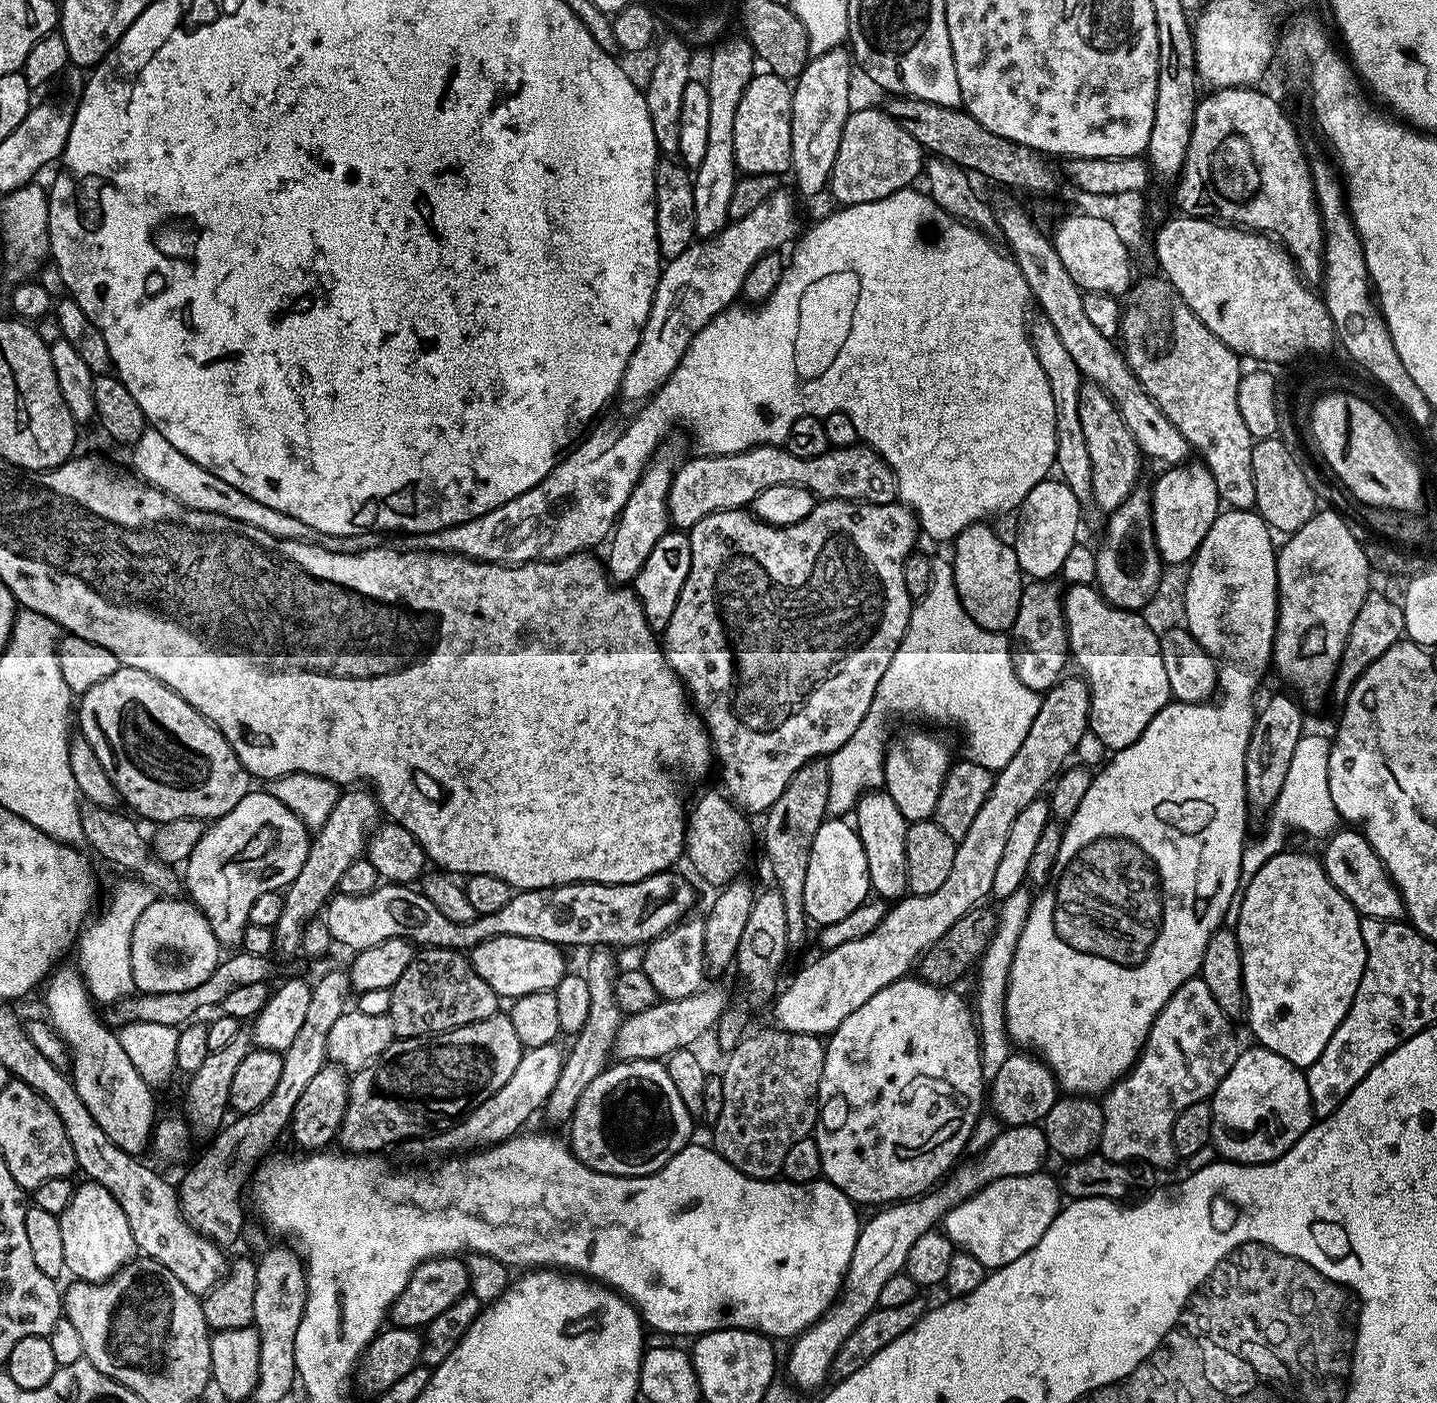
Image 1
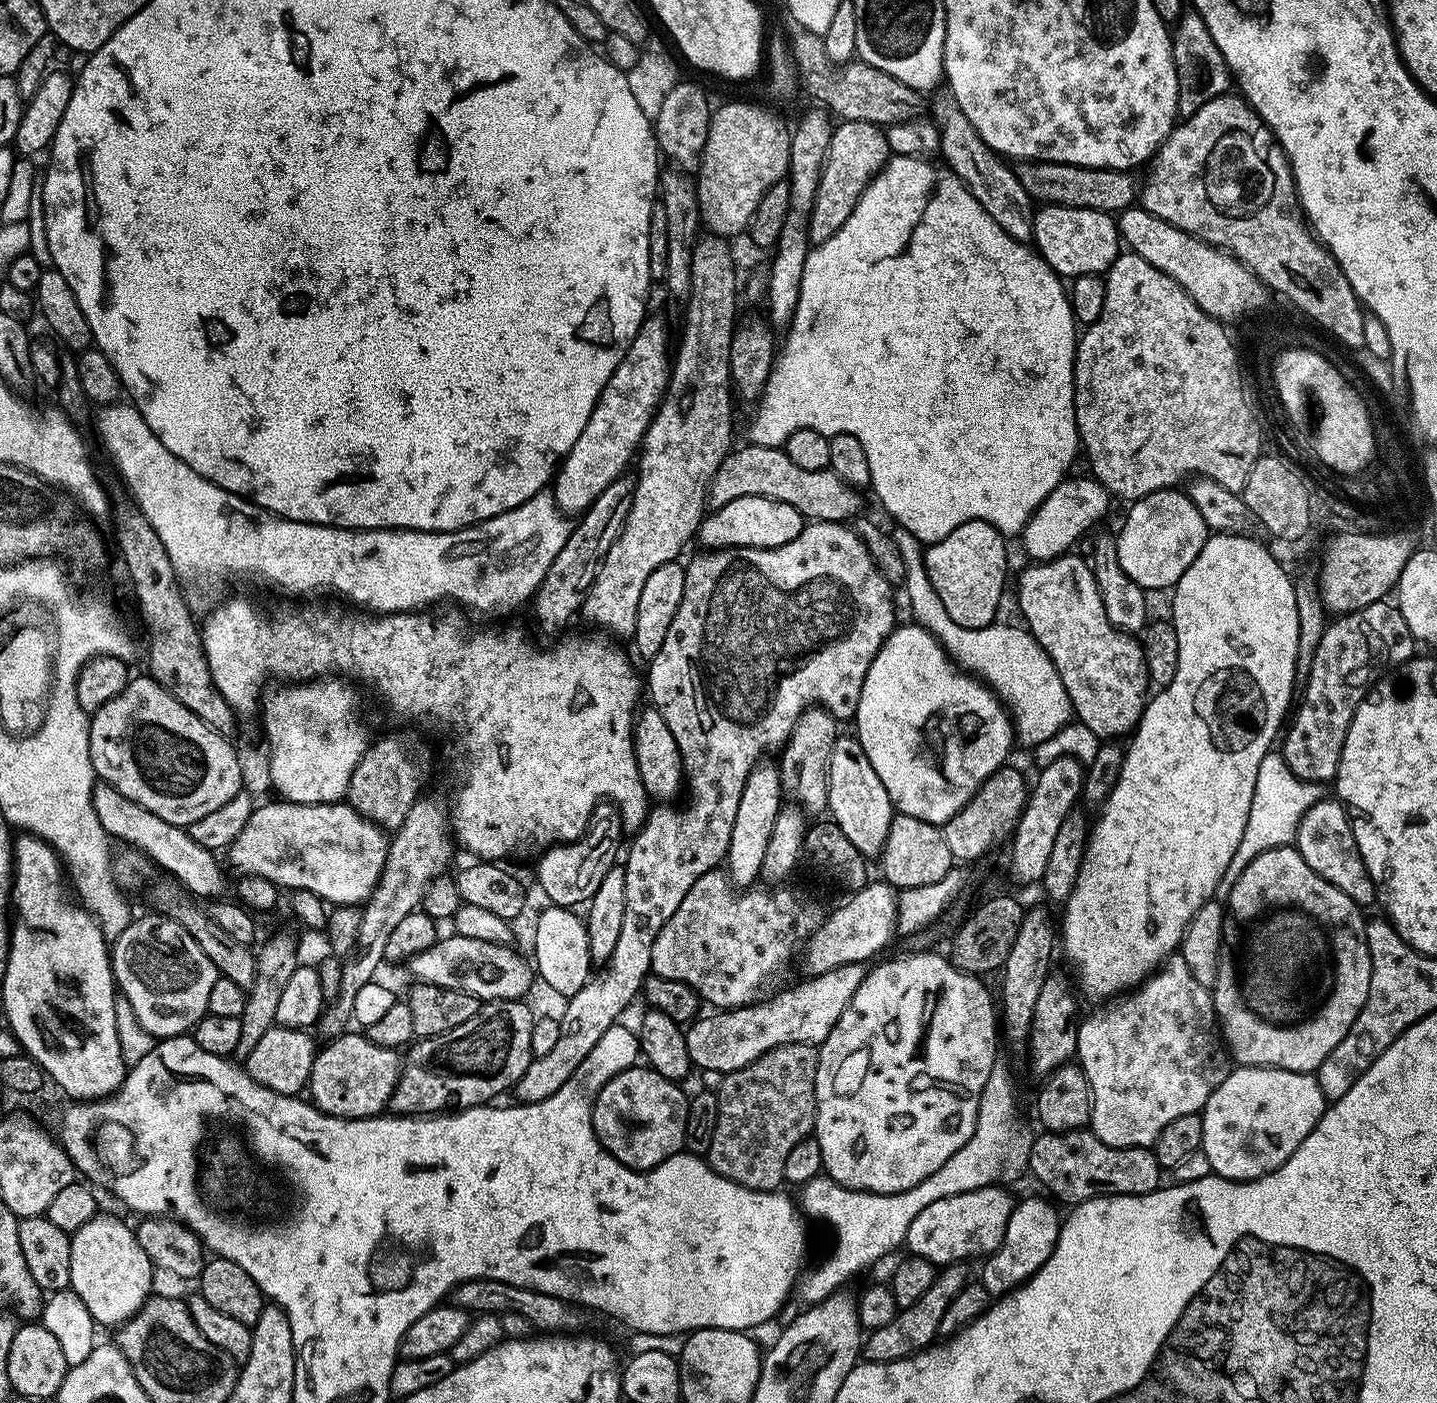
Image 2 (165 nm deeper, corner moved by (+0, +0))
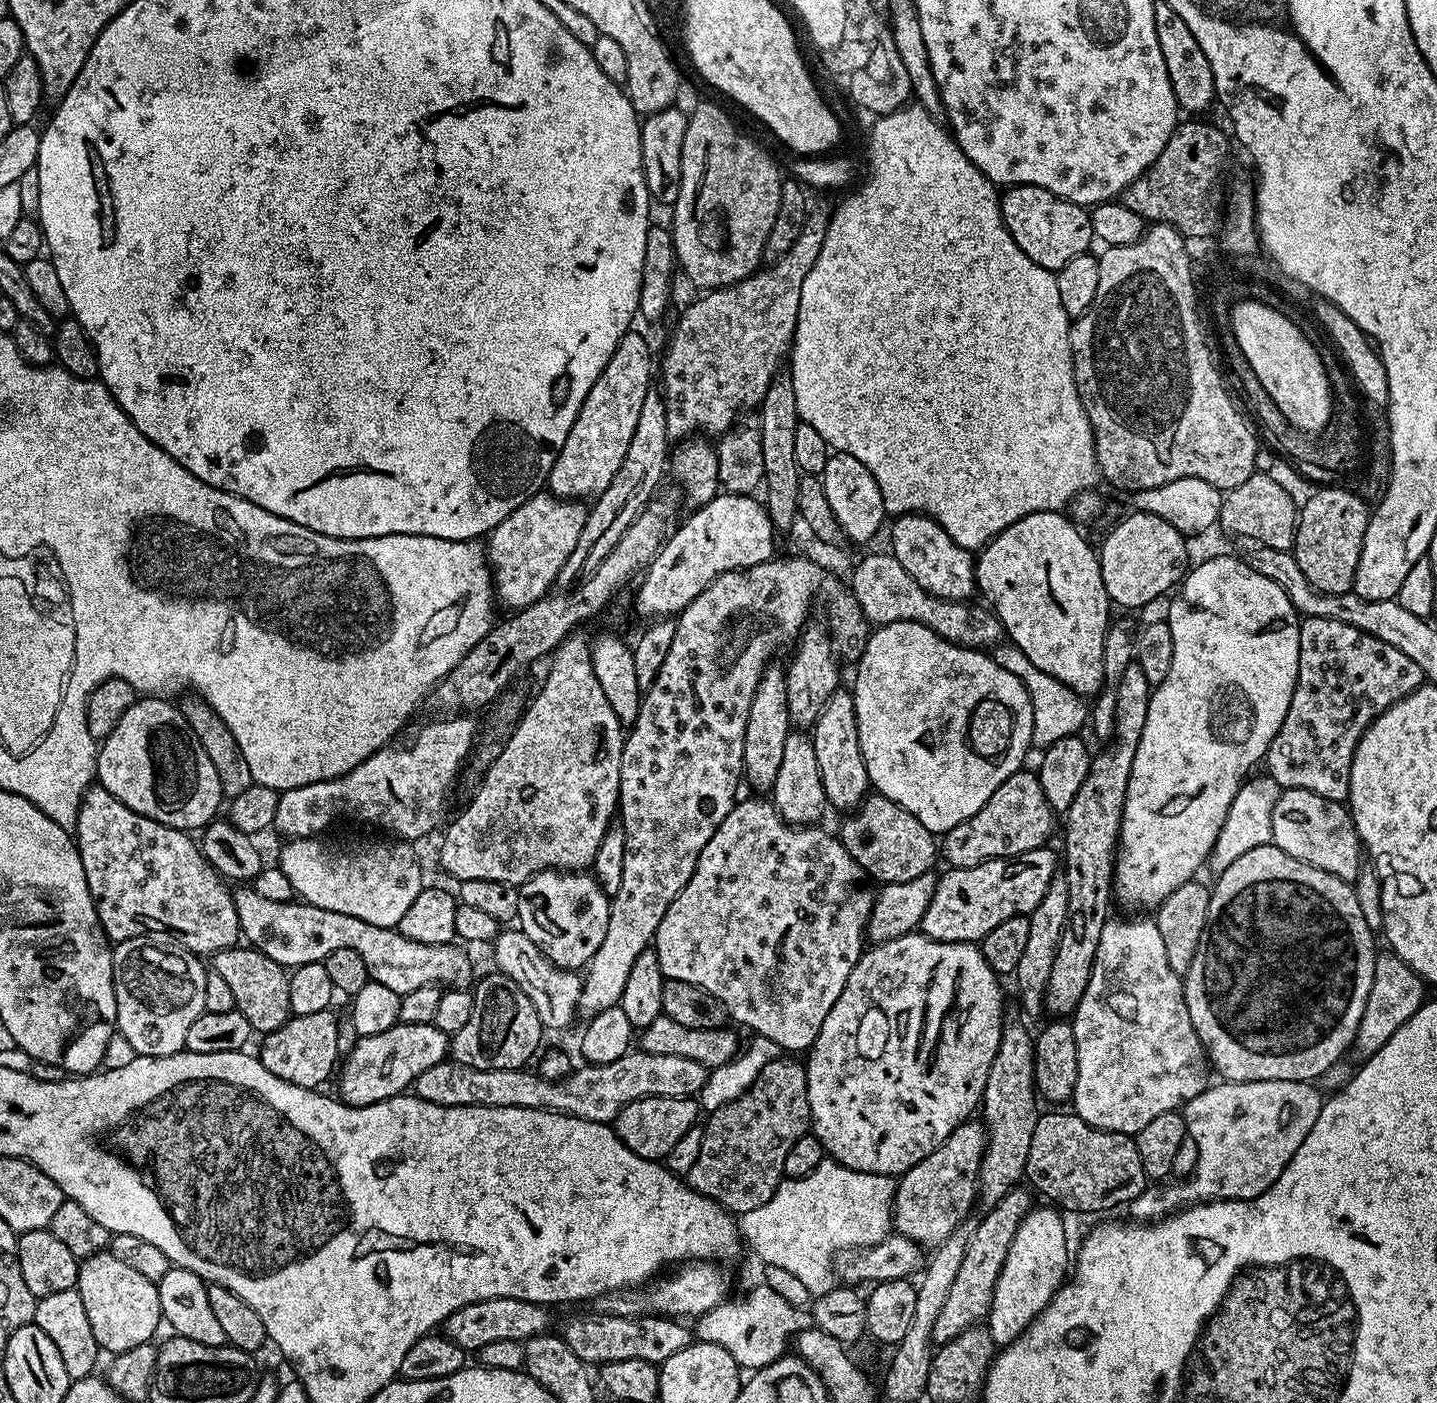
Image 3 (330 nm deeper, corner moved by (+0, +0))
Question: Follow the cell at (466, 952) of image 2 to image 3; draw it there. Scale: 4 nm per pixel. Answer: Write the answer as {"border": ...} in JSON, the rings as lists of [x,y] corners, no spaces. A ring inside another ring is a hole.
{"border":[[[240,886],[237,888],[240,889],[235,889],[235,891],[232,892],[232,901],[238,910],[238,922],[240,923],[241,937],[243,937],[251,947],[255,948],[257,952],[266,954],[266,958],[278,962],[285,970],[300,968],[303,964],[319,964],[324,961],[327,956],[334,954],[334,950],[355,950],[356,953],[361,956],[362,962],[366,962],[366,970],[368,971],[369,980],[373,980],[382,986],[386,986],[390,990],[394,990],[400,997],[410,994],[410,990],[418,990],[418,986],[430,986],[431,984],[435,984],[437,986],[443,986],[448,990],[455,990],[467,989],[469,985],[473,983],[474,977],[472,978],[472,964],[468,961],[467,954],[464,953],[462,949],[456,948],[457,945],[455,943],[423,944],[422,942],[414,942],[410,938],[406,938],[396,928],[379,928],[378,926],[370,926],[370,922],[366,922],[362,918],[354,918],[350,914],[338,914],[338,910],[322,910],[318,906],[303,902],[273,902],[270,898],[261,898],[251,886]]]}

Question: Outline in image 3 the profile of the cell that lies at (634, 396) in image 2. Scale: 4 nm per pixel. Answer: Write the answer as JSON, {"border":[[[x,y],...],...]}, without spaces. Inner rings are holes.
{"border":[[[541,490],[492,529],[486,540],[486,555],[494,577],[495,599],[499,603],[501,600],[508,610],[519,610],[537,604],[544,596],[549,595],[562,566],[566,566],[566,558],[570,558],[570,553],[574,551],[578,534],[582,534],[582,526],[587,517],[588,508],[581,501],[563,500],[547,490]]]}

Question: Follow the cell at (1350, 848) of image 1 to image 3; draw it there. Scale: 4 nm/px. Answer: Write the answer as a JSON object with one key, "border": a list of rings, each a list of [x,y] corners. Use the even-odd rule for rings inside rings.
{"border":[[[1285,788],[1277,798],[1273,810],[1273,830],[1272,841],[1290,858],[1298,858],[1310,866],[1318,866],[1318,870],[1326,870],[1326,874],[1334,874],[1338,878],[1352,882],[1360,875],[1362,865],[1362,845],[1360,835],[1356,832],[1356,827],[1352,821],[1352,813],[1341,801],[1322,798],[1322,794],[1314,794],[1310,790],[1298,790],[1297,788]]]}

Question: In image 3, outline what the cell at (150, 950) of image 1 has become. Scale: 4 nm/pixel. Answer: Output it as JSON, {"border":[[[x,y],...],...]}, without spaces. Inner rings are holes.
{"border":[[[143,936],[142,938],[130,938],[129,940],[119,941],[112,950],[112,981],[114,982],[114,990],[116,991],[116,1027],[119,1035],[126,1038],[126,1042],[130,1042],[130,1046],[134,1046],[137,1056],[173,1056],[176,1052],[185,1051],[184,1043],[186,1042],[186,1034],[190,1030],[194,1018],[198,1018],[204,1013],[204,1003],[206,1002],[206,964],[199,956],[186,951],[182,946],[178,946],[170,939],[169,936]]]}

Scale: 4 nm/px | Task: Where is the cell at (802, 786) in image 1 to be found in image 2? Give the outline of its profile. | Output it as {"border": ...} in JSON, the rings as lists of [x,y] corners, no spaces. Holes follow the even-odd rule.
{"border":[[[813,706],[801,714],[792,728],[787,744],[779,753],[778,767],[780,785],[784,788],[785,797],[804,809],[805,813],[824,812],[828,807],[828,763],[832,747],[838,735],[836,717],[824,708]]]}

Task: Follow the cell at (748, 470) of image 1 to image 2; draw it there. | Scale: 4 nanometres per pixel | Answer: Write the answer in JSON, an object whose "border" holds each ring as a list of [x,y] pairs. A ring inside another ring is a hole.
{"border":[[[749,443],[747,447],[729,451],[727,458],[718,466],[714,478],[708,484],[706,504],[709,509],[726,506],[726,502],[734,502],[734,498],[765,496],[778,502],[790,502],[790,506],[794,506],[794,510],[804,515],[808,522],[848,522],[861,515],[860,507],[864,500],[860,496],[863,495],[842,482],[842,478],[838,478],[838,474],[834,474],[831,468],[802,470],[794,466],[794,462],[790,462],[783,448],[767,448],[754,443]]]}

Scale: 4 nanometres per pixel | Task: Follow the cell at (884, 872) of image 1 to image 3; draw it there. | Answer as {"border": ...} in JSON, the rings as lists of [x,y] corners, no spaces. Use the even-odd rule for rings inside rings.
{"border":[[[836,691],[830,702],[826,702],[822,714],[810,729],[810,735],[828,804],[831,807],[855,810],[859,808],[860,801],[869,795],[870,785],[866,762],[862,758],[862,750],[858,742],[856,698],[851,691],[844,691]]]}

